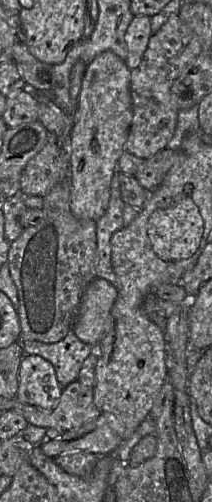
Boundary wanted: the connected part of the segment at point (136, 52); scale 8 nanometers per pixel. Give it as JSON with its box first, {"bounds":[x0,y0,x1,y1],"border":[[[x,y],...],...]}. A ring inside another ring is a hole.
{"bounds":[124,16,151,70],"border":[[[135,16],[125,33],[127,57],[124,62],[132,70],[139,66],[151,37],[151,19],[149,16]]]}

